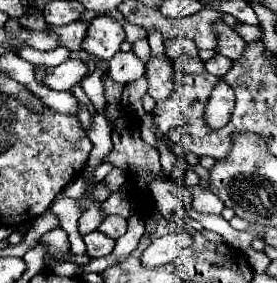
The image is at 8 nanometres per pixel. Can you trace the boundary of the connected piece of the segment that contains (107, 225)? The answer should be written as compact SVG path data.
M111 215L111 217L105 217L101 221L101 225L97 227L97 231L113 237L113 239L119 239L125 231L127 231L127 219L123 217L117 217L117 215Z

